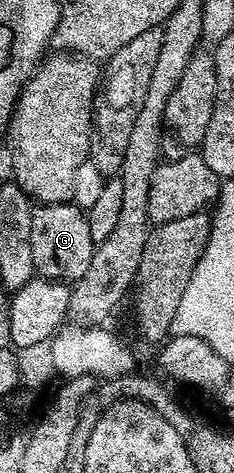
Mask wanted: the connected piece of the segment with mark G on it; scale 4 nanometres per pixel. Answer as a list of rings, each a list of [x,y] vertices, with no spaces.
[[[72,201],[42,203],[32,208],[30,253],[34,253],[36,275],[57,281],[75,281],[90,269],[94,244],[87,214]]]

